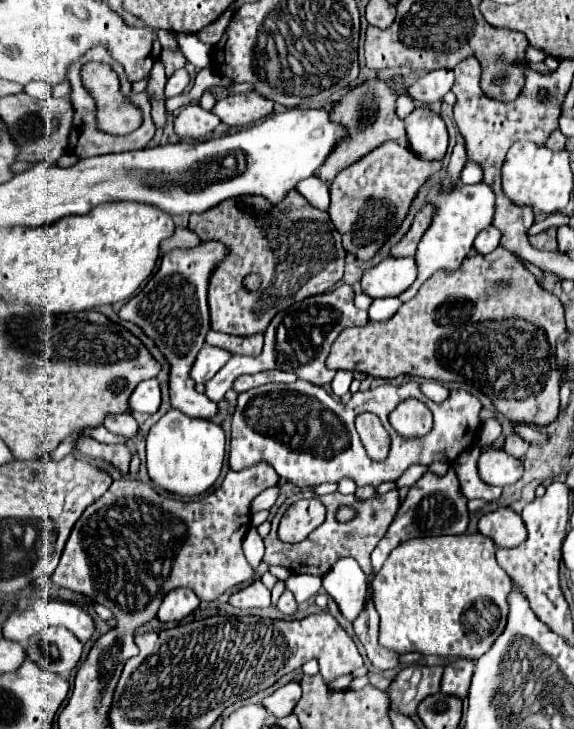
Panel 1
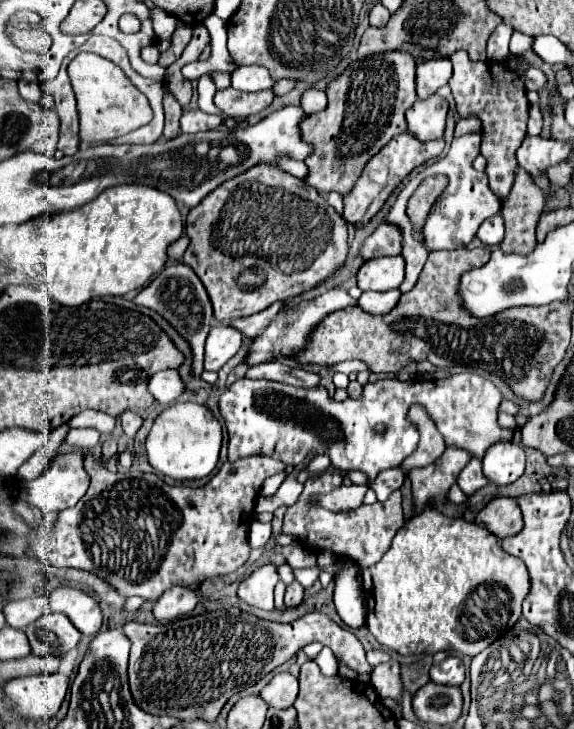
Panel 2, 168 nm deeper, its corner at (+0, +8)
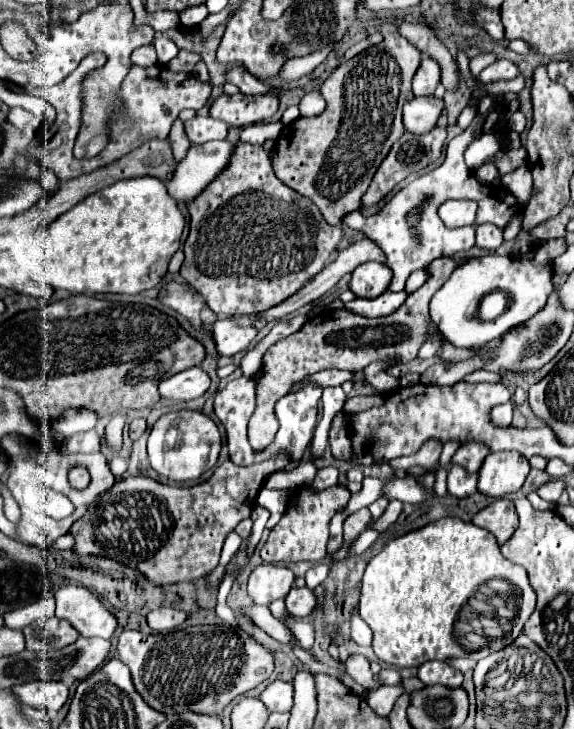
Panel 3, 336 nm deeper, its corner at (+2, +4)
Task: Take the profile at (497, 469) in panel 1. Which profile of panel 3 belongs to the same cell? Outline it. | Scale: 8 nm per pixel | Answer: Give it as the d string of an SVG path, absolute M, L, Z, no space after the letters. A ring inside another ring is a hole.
M491 452L481 468L477 490L485 496L503 498L517 492L529 474L529 460L519 452Z

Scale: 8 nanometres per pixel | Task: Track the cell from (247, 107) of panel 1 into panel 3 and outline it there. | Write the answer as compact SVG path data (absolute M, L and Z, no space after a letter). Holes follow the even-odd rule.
M223 94L219 96L211 108L211 118L225 120L233 128L245 128L249 124L257 124L269 120L279 108L277 96L245 96L245 94Z

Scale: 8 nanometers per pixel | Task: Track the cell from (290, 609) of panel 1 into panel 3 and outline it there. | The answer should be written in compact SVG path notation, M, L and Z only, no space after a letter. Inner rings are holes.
M293 588L289 594L287 594L287 598L285 598L285 604L287 604L287 610L289 610L289 614L291 616L295 616L295 618L305 618L305 616L309 616L313 610L315 610L315 606L317 606L317 596L315 596L315 592L311 590L311 588Z

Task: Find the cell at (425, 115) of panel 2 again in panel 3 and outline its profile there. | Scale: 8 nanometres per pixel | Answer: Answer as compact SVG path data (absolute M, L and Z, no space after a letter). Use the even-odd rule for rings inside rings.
M419 96L403 106L403 124L413 134L425 134L435 124L443 110L443 100L431 96Z

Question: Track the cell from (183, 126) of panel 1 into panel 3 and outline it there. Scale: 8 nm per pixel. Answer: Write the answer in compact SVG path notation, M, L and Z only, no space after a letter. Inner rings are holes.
M195 116L185 122L185 132L191 144L203 144L209 140L225 140L229 126L223 120L215 120L211 116Z

